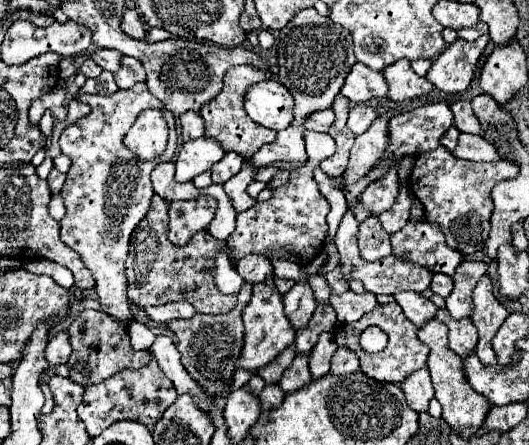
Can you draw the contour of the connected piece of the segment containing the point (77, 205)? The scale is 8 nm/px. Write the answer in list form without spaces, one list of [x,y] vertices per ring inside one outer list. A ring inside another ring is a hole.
[[[139,82],[129,90],[117,90],[111,96],[91,96],[79,92],[77,100],[89,104],[91,112],[89,116],[85,116],[85,120],[77,120],[77,124],[65,128],[59,138],[61,152],[71,158],[71,168],[67,172],[67,180],[61,190],[67,208],[67,214],[59,222],[61,240],[69,248],[73,248],[81,256],[83,264],[93,272],[95,290],[103,306],[103,312],[127,324],[131,322],[131,310],[125,294],[127,280],[123,264],[127,258],[129,236],[149,210],[153,196],[149,180],[151,170],[157,164],[171,160],[175,154],[175,144],[177,144],[175,118],[169,110],[165,110],[161,100],[157,100],[149,92],[145,82]],[[145,108],[159,108],[169,126],[167,150],[151,162],[139,162],[135,154],[131,154],[121,144],[123,136],[133,126],[133,120],[137,120],[137,116]]]

